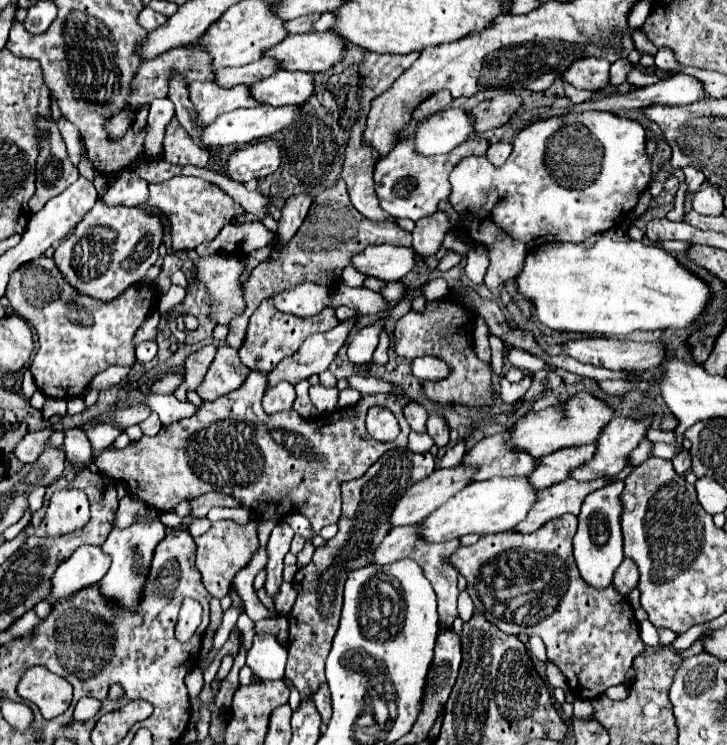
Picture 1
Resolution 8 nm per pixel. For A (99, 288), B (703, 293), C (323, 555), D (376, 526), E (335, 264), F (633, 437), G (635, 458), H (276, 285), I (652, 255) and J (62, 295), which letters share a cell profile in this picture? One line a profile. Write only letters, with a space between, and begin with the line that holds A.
A
B I
C D
E H
F
G
J

